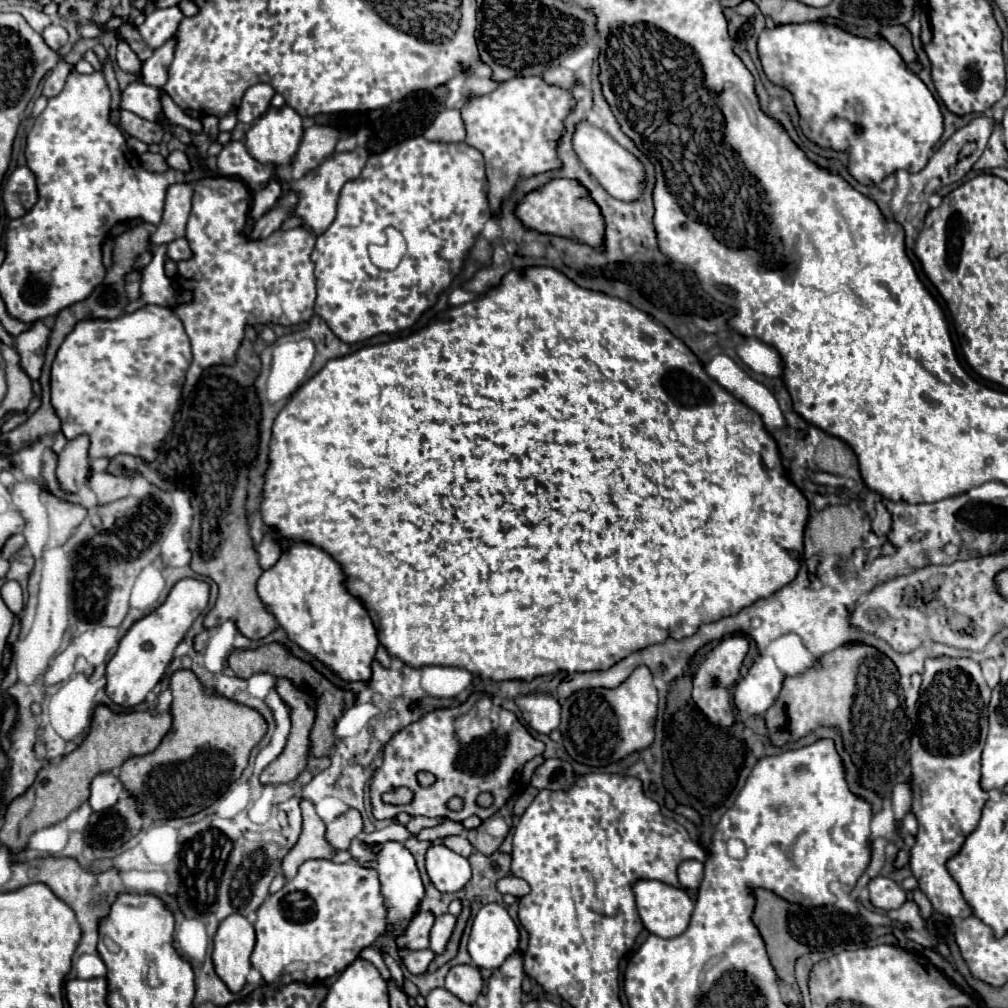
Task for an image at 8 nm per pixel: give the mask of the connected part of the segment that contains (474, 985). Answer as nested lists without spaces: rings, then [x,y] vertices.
[[[455,966],[445,978],[445,990],[449,990],[455,998],[463,1000],[465,1004],[473,1004],[477,1000],[481,986],[481,974],[473,966]]]

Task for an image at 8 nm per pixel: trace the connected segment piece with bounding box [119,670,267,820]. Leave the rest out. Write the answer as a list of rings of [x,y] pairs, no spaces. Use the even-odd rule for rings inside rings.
[[[191,670],[171,676],[173,726],[155,752],[133,756],[121,766],[119,780],[125,792],[137,800],[139,814],[151,820],[193,816],[211,806],[241,776],[251,750],[263,738],[267,724],[263,716],[243,704],[217,694],[205,694]]]

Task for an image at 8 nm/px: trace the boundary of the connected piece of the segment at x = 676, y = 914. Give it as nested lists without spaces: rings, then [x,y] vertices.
[[[639,880],[633,886],[643,926],[661,938],[673,938],[685,932],[693,902],[683,888],[659,880]]]

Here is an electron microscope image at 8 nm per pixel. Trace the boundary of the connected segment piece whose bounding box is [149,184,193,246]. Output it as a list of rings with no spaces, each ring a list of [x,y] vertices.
[[[173,184],[167,190],[163,220],[157,226],[155,234],[149,238],[151,246],[169,244],[171,240],[185,236],[187,218],[191,214],[191,196],[193,190],[189,184]]]

